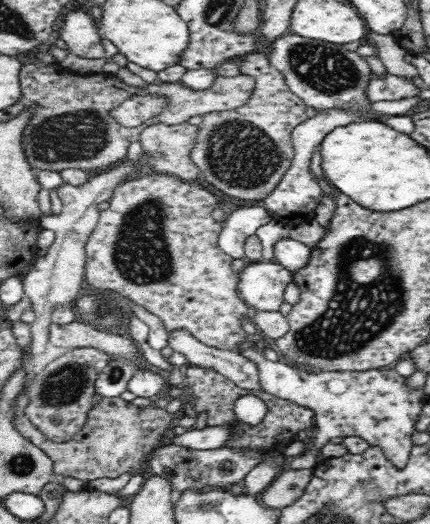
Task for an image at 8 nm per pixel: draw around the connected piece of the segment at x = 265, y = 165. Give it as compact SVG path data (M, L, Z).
M254 51L237 59L240 74L249 75L255 81L252 93L248 101L236 109L201 115L201 123L197 126L196 143L190 150L190 157L198 166L204 181L214 185L216 189L220 189L222 193L230 197L251 202L268 197L292 165L295 149L291 142L291 135L293 129L307 120L308 116L306 116L305 103L289 90L284 76L270 63L266 54Z

